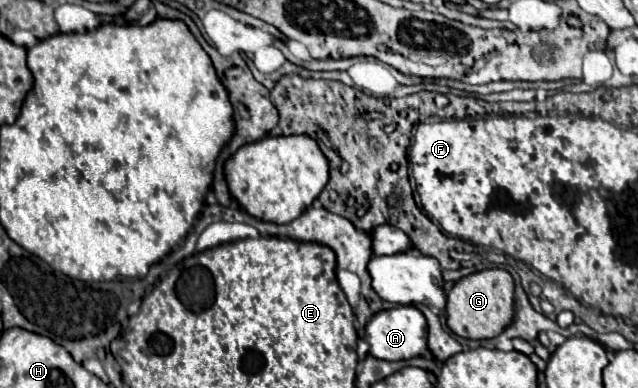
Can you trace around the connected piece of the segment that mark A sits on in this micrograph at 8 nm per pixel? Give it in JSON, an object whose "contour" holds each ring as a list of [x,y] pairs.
{"contour":[[[396,306],[376,312],[366,324],[366,342],[370,344],[370,354],[380,360],[408,360],[420,356],[426,348],[426,318],[416,306]]]}

